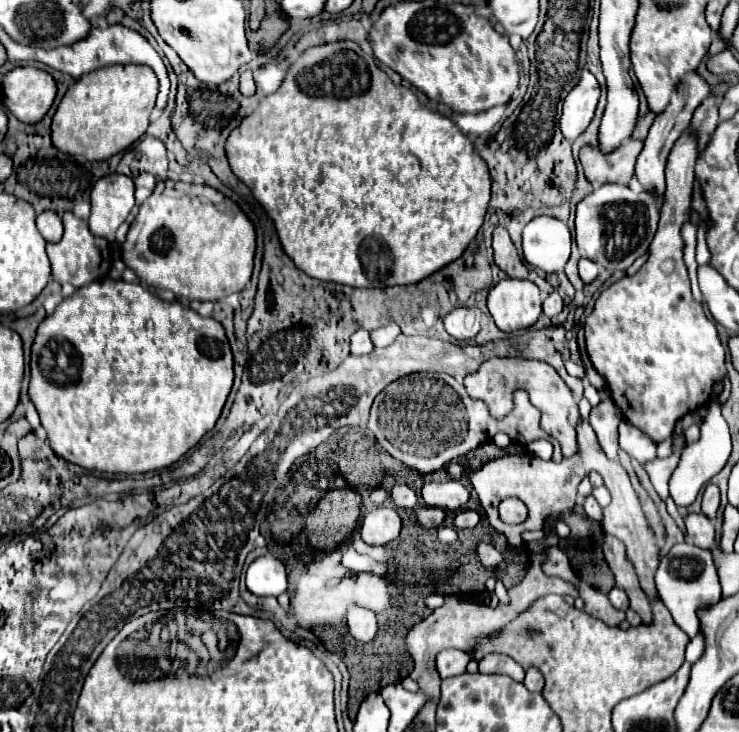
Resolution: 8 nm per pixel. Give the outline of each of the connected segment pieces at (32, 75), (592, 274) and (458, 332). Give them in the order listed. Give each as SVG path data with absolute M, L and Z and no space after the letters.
M14 67L4 75L2 101L8 111L24 121L40 121L56 97L56 81L36 67Z
M586 258L580 259L580 275L582 275L582 279L584 279L586 283L594 281L598 275L597 264Z
M460 307L454 309L446 315L444 325L446 331L456 337L456 339L472 339L480 331L480 321L482 321L482 311L480 309L468 309Z

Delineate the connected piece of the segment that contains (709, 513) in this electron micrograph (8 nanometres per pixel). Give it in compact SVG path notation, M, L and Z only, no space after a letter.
M706 485L704 495L702 495L702 513L710 519L716 517L716 511L720 507L720 491L716 489L716 485Z

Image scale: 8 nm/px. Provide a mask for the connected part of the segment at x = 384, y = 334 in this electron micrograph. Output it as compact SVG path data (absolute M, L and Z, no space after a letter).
M390 323L386 327L372 331L372 341L376 347L388 347L398 335L400 335L400 327L396 323Z

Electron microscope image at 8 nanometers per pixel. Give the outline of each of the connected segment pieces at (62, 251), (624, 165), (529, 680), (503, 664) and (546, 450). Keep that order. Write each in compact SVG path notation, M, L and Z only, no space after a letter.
M73 211L64 213L64 237L60 243L48 245L48 257L52 263L52 279L58 283L72 283L74 287L82 287L102 277L102 263L110 257L110 245L106 239L90 233L88 222L78 219Z
M628 139L610 153L604 153L592 145L584 145L580 149L580 163L584 167L588 181L628 185L640 151L642 141L638 139Z
M528 667L524 685L526 685L528 691L542 691L542 687L544 687L544 677L542 677L542 673L540 673L536 667Z
M488 653L480 659L478 663L478 669L480 673L498 673L498 675L508 675L516 681L522 681L524 679L524 669L518 661L514 661L512 657L508 655L502 655L502 653Z
M538 439L538 441L532 441L526 445L528 453L540 457L540 459L550 459L552 457L552 443L548 439Z

